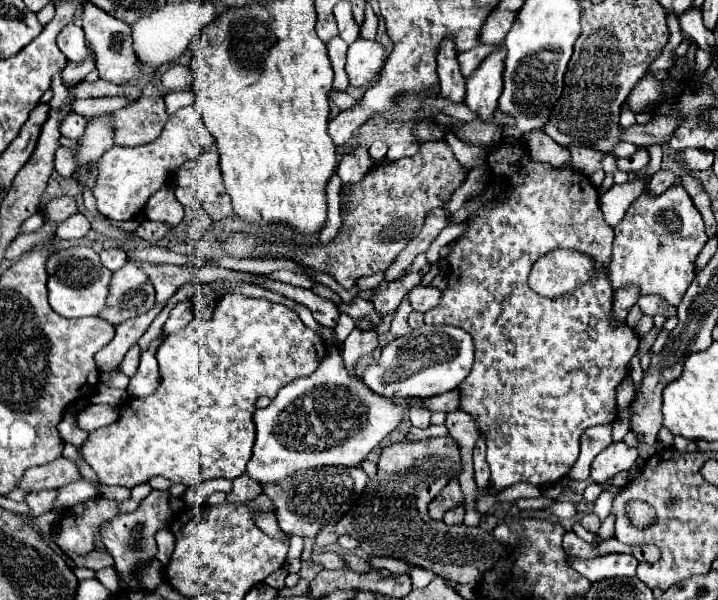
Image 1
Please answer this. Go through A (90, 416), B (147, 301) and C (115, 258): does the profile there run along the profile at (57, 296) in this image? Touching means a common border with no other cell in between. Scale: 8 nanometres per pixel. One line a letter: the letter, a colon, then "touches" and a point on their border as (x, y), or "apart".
A: apart
B: touches (107, 295)
C: touches (104, 265)

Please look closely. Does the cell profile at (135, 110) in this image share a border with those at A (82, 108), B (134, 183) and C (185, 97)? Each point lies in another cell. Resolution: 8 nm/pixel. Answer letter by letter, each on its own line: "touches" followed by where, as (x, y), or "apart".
A: touches (122, 107)
B: touches (147, 141)
C: touches (165, 105)

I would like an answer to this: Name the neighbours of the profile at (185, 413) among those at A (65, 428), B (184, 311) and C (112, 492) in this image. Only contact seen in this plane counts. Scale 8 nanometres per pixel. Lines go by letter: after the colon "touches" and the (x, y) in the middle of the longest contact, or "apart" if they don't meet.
A: touches (85, 441)
B: touches (179, 329)
C: touches (116, 484)

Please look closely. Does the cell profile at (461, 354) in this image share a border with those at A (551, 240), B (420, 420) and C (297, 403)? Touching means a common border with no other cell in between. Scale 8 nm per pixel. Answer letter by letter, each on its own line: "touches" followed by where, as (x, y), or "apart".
A: touches (472, 341)
B: touches (414, 397)
C: touches (379, 394)

